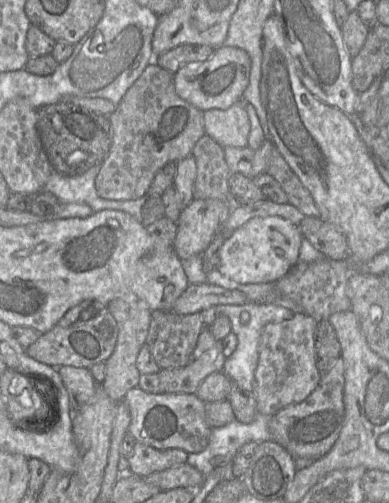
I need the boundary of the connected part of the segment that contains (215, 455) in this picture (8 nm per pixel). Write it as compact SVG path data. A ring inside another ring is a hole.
M257 413L250 423L233 420L224 426L213 427L207 447L199 453L188 453L186 463L195 467L204 476L215 471L215 467L231 465L242 445L272 439L268 429L271 416Z

